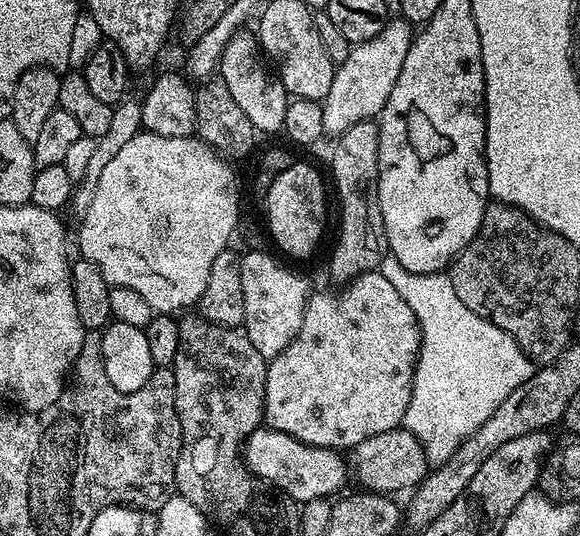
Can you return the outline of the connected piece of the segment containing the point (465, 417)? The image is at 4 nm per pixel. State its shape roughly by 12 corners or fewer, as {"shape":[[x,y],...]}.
{"shape":[[380,270],[418,318],[405,430],[461,445],[534,376],[449,274]]}

